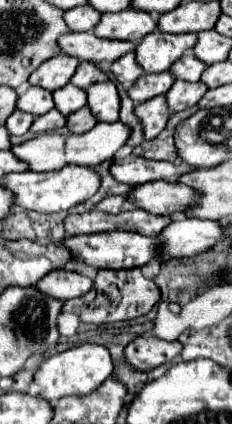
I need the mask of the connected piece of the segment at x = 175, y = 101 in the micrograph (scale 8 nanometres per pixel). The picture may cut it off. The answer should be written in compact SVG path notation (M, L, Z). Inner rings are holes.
M176 80L166 94L170 112L178 112L178 110L186 110L186 108L196 106L200 102L200 98L206 94L206 90L208 90L208 86L204 82Z

